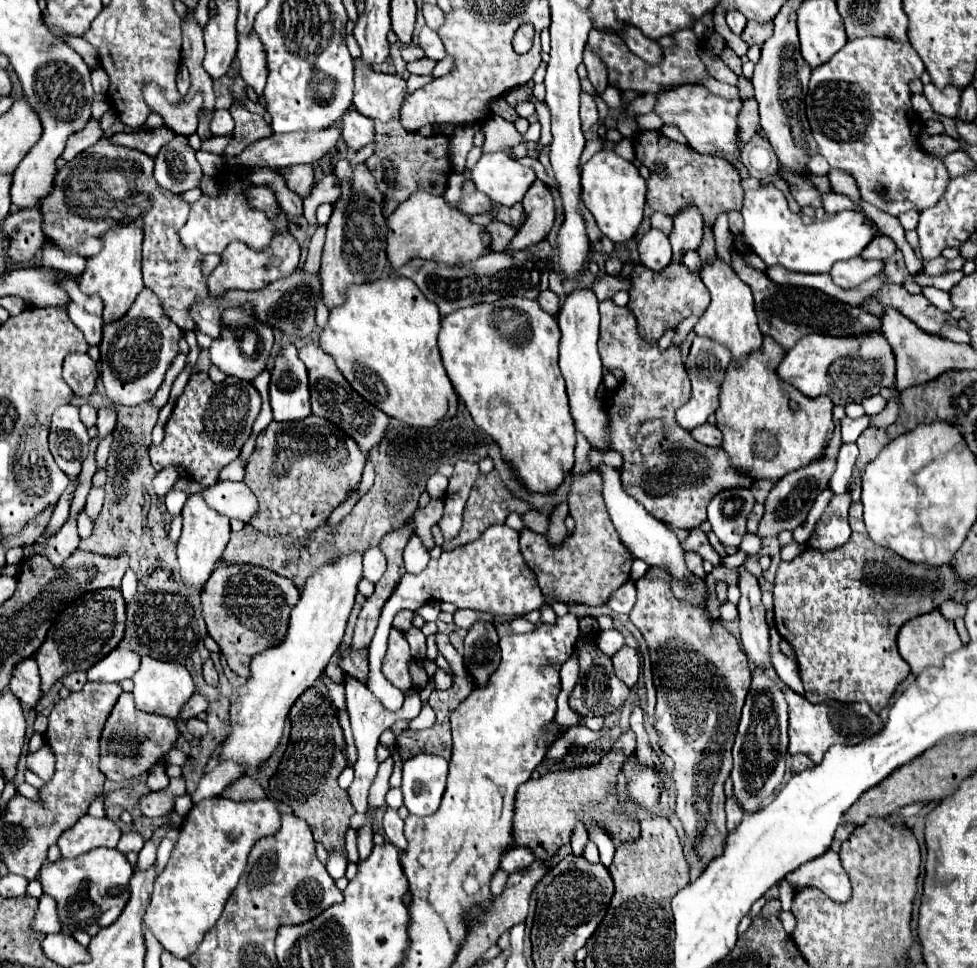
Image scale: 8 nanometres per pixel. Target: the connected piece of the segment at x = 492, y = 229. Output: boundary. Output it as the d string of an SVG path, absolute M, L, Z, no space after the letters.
M500 220L490 222L486 228L488 228L490 236L492 236L492 250L496 250L496 252L502 252L510 244L514 234L518 232L514 226L508 226L508 224L500 222Z

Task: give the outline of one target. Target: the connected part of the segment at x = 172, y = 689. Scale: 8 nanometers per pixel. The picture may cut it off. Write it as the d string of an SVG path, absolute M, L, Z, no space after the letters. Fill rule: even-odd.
M142 656L140 668L132 676L134 682L134 704L138 710L144 710L148 714L160 714L168 718L178 718L180 708L184 702L194 694L194 682L190 672L180 666L178 662L162 662L150 656Z

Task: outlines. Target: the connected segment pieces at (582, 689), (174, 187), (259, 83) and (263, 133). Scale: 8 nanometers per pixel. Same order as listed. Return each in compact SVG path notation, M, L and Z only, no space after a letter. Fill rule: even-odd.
M596 634L582 636L582 640L574 646L574 652L578 654L580 676L578 676L578 682L568 700L570 708L582 716L606 716L606 714L618 710L624 704L624 700L628 698L630 688L616 676L612 658L596 646Z
M176 136L166 146L162 146L156 156L154 178L162 188L174 194L182 194L200 186L202 170L184 136Z
M254 30L246 36L238 34L236 58L240 62L240 76L260 96L264 90L264 84L266 84L268 68L266 68L266 58L264 58L264 46L260 46L260 38Z
M234 102L230 106L230 114L236 122L236 128L234 128L234 134L232 134L234 138L230 140L230 144L222 152L224 158L238 156L248 144L252 144L260 138L268 138L272 134L272 128L266 124L266 120L260 114L252 114L250 110L246 110L242 104Z

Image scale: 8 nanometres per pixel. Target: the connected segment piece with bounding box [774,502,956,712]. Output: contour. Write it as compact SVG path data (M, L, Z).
M860 502L850 506L850 528L852 538L838 550L820 552L806 548L792 562L780 562L774 582L774 624L780 636L796 652L808 702L868 702L874 712L880 712L888 704L896 686L910 674L908 662L904 662L896 648L900 626L914 616L936 610L944 600L954 598L956 576L952 566L932 568L926 564L912 564L896 552L872 542L862 522Z

